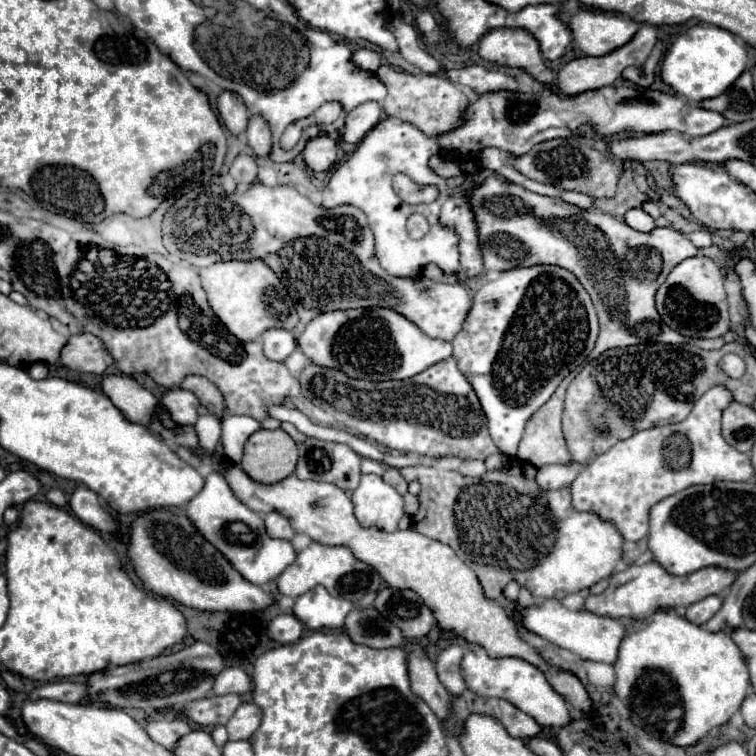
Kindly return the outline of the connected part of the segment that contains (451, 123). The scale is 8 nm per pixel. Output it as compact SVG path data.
M381 65L377 69L377 77L387 85L389 91L387 99L383 101L383 109L387 115L413 123L429 137L447 133L461 123L461 113L467 105L467 97L443 75L411 75L405 71L397 71L391 65Z

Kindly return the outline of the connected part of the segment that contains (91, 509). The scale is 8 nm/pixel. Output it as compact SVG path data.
M77 485L73 489L73 495L69 499L69 505L73 509L73 513L87 525L97 527L101 531L113 533L117 529L117 523L111 519L111 515L107 515L99 501L97 501L97 493L91 491L87 485Z

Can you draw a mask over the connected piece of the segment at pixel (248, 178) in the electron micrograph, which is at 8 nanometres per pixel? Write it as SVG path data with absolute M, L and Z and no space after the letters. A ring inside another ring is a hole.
M239 155L231 165L231 175L237 183L251 185L257 179L257 163L249 155Z

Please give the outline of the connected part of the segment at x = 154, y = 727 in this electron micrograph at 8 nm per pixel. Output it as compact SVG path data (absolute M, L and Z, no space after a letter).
M161 715L155 719L153 717L145 719L145 731L155 743L173 749L177 739L191 731L191 725L187 719L167 719L165 715Z

